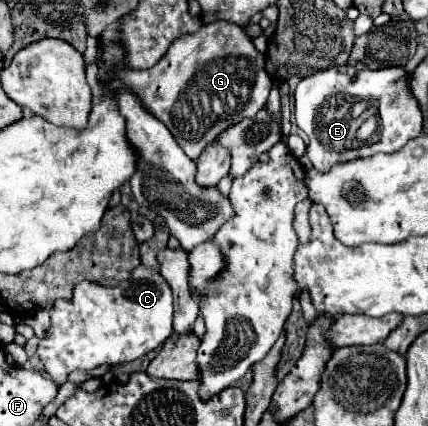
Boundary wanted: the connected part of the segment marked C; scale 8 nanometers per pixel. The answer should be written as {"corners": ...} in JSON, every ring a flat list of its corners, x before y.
{"corners":[[138,265,132,271,132,277,118,287,102,287,98,283,82,281,74,289,72,301,56,301,54,309,50,311,52,329,46,339,40,341,38,357,46,367,46,373,54,379,56,385,66,383,66,377,74,369,92,371,100,365,122,365,144,357,146,353,164,345,164,341,172,335,172,289,164,281,158,269,148,269]]}

